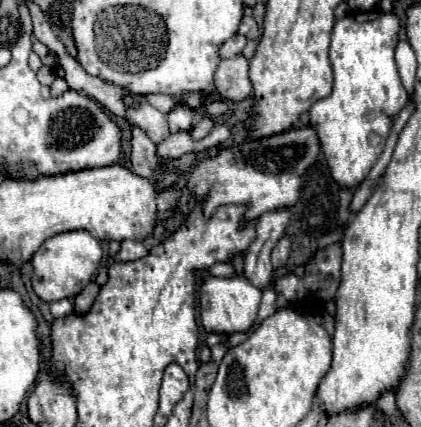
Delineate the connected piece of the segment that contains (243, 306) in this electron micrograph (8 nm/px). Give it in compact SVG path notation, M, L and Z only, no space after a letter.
M244 275L236 277L206 277L200 285L200 321L202 327L208 333L220 333L220 335L232 335L238 331L246 331L252 321L256 319L258 305L262 291L258 287L252 287Z

